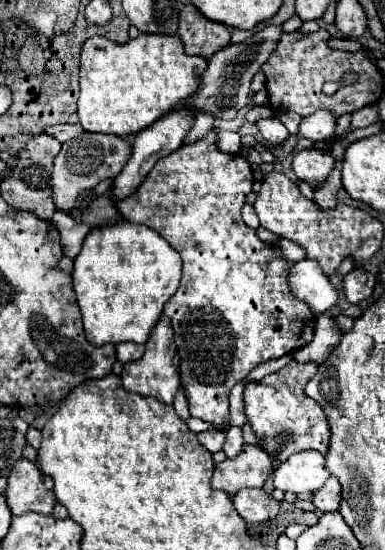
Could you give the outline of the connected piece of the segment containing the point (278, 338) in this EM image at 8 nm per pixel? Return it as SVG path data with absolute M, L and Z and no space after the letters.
M211 128L201 140L183 144L169 156L163 156L141 186L127 198L115 200L115 208L127 222L145 224L157 230L183 260L183 278L177 294L165 304L163 314L175 330L175 344L181 356L181 388L195 418L223 426L229 414L229 392L259 364L303 348L313 340L315 316L309 306L297 300L287 286L289 262L257 238L241 218L245 198L253 188L253 170L243 154L227 154L217 148L217 130Z

